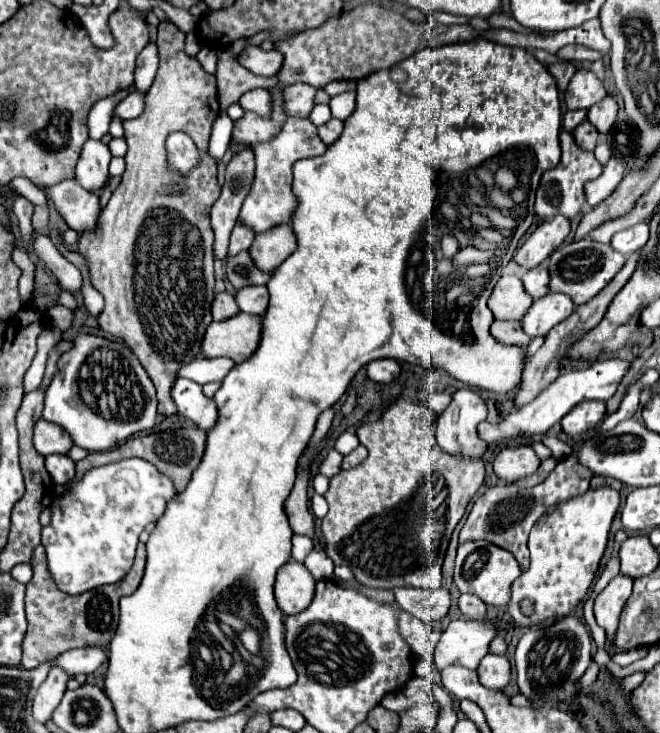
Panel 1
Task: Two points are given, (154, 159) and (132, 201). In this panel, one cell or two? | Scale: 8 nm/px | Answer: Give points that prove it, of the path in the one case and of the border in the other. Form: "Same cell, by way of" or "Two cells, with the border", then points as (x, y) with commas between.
Same cell, by way of (142, 181)

